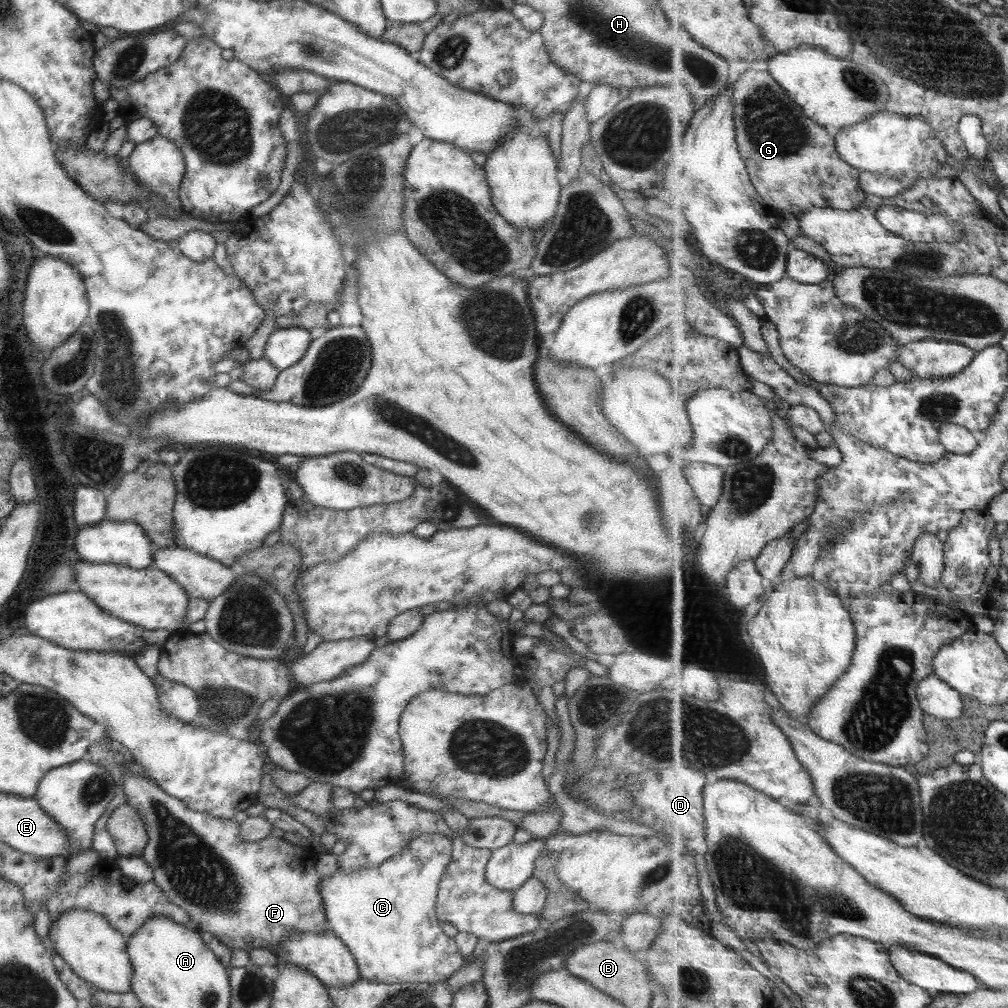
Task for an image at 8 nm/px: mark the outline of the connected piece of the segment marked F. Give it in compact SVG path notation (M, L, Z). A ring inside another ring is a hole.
M122 772L122 793L125 797L123 804L132 806L139 814L140 819L143 821L144 830L147 835L147 843L143 847L143 851L138 855L147 866L152 870L151 882L158 886L163 892L163 895L178 908L185 911L188 914L189 920L193 921L198 929L208 932L221 944L224 944L230 950L245 950L249 952L252 948L267 948L267 950L273 952L280 946L280 942L283 942L286 938L290 937L292 932L313 932L317 933L324 931L326 926L325 915L323 914L323 906L321 906L321 900L319 900L319 894L317 894L318 886L321 882L321 876L317 874L313 862L307 862L309 858L305 856L303 858L302 848L298 845L291 845L282 838L274 838L270 834L262 840L256 842L243 842L239 839L238 823L233 819L222 819L214 817L210 814L202 813L201 811L189 810L185 806L184 802L173 798L168 794L165 794L161 787L158 787L156 783L151 782L149 778L141 775Z

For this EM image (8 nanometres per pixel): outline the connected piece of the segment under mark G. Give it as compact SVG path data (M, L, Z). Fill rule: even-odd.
M747 69L733 89L736 139L764 204L798 218L813 207L849 211L865 203L861 196L867 193L860 185L860 170L845 162L836 150L834 133L809 118L768 70Z

